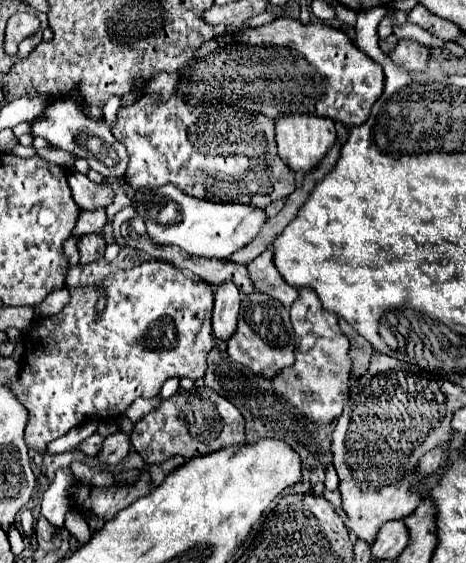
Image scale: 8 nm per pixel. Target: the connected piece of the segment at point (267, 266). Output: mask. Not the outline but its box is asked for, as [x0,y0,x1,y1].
[247,249,299,305]

